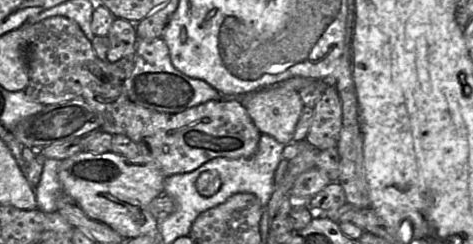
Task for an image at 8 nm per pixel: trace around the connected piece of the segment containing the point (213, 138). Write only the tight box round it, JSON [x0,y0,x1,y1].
[21,16,261,177]

